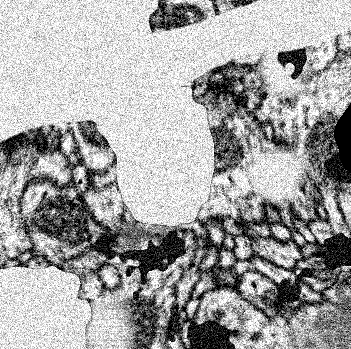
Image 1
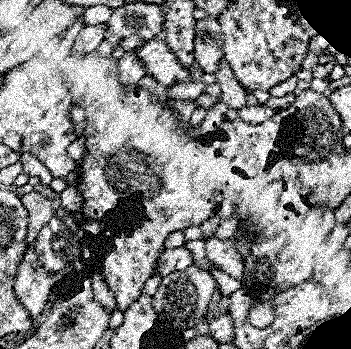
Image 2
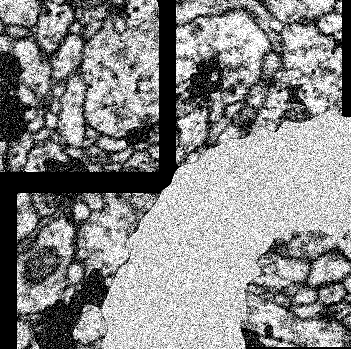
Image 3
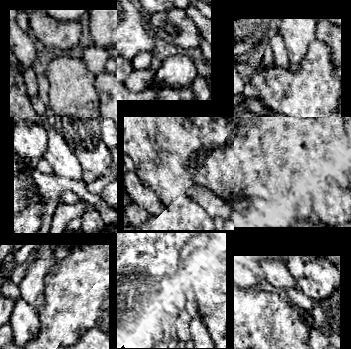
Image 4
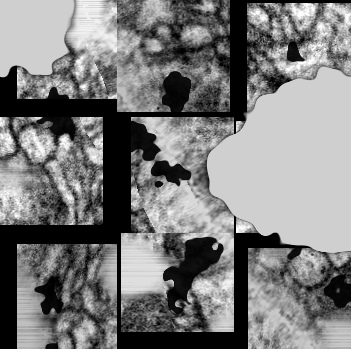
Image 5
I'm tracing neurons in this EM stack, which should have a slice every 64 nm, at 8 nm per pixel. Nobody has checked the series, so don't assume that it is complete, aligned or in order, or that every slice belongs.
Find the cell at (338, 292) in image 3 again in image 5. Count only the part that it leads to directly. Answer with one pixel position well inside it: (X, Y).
(65, 323)

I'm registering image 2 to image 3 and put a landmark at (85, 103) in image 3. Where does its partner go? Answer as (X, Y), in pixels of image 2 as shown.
(237, 69)

